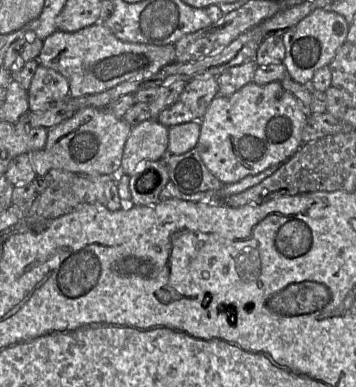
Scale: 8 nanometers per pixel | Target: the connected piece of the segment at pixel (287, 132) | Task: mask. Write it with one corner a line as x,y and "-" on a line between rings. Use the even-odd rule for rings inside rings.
273,81
273,82
264,84
264,85
258,85
254,82
250,82
249,84
244,85
238,91
233,93
231,96
228,96
228,97
216,96
212,100
205,114
200,119
200,135
198,138
196,149
203,163
207,167
207,169
217,179
219,179
224,184
236,183
248,175
255,175
274,165
281,165
288,158
290,158
298,150
298,148
303,144
302,143
302,131
306,124
307,118
308,116
304,113
302,105
297,100
297,98
292,93
285,90
282,87
280,82

